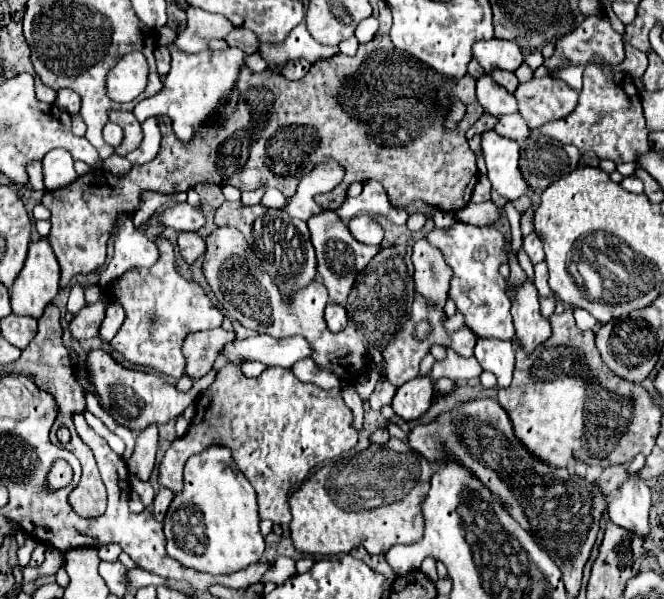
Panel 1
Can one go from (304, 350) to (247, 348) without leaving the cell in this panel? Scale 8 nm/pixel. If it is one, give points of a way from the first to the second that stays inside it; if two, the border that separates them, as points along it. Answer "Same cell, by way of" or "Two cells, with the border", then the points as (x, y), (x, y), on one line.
Same cell, by way of (276, 352)

